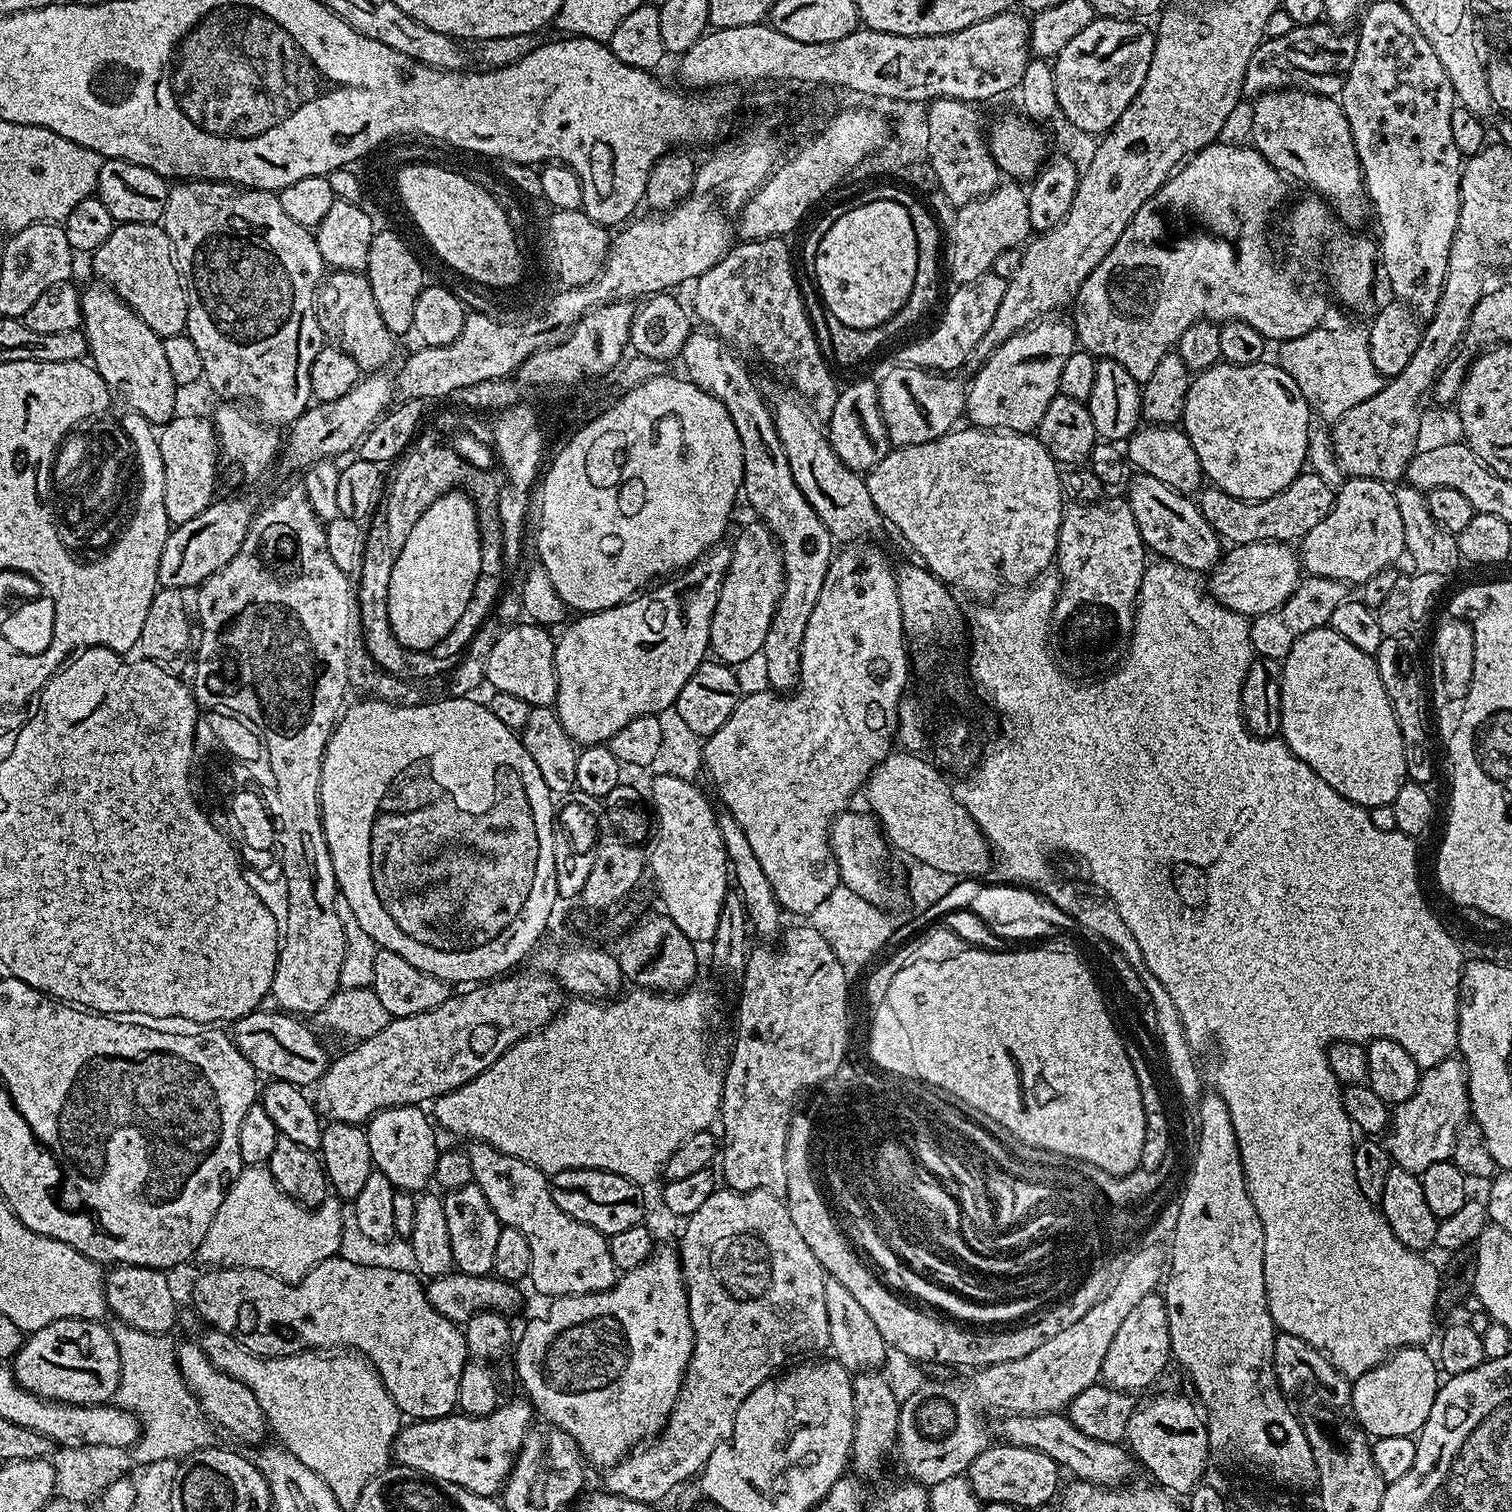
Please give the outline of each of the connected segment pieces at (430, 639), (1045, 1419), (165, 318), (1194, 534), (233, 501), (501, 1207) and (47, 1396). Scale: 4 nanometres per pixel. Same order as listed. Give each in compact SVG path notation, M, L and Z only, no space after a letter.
M464 490L448 491L424 506L424 513L414 522L410 534L406 535L405 544L399 547L394 570L390 570L389 574L389 624L394 638L405 650L431 653L435 645L446 638L450 630L454 630L474 594L483 565L479 520L469 493Z
M1039 1412L1029 1416L1008 1414L1003 1418L999 1436L1003 1443L1038 1450L1038 1454L1046 1454L1046 1458L1054 1461L1065 1473L1073 1472L1071 1475L1075 1479L1102 1484L1105 1488L1115 1488L1133 1479L1134 1460L1127 1447L1082 1434L1064 1412Z
M130 222L117 223L112 229L110 238L102 242L95 252L91 253L92 268L103 287L112 293L154 334L161 338L181 335L188 326L188 290L176 265L176 251L172 249L166 230L159 224Z
M1140 472L1136 477L1129 479L1126 484L1126 499L1130 510L1134 514L1134 522L1138 522L1138 534L1142 534L1142 542L1149 553L1157 552L1157 557L1168 560L1172 564L1177 564L1179 568L1188 568L1197 574L1211 573L1212 569L1220 563L1222 559L1222 538L1214 530L1210 522L1200 512L1199 503L1195 499L1189 498L1185 493L1176 492L1166 482L1158 482L1158 478L1150 478L1150 474Z
M244 498L215 499L212 504L189 522L175 525L167 536L159 558L159 585L181 590L195 589L231 562L251 527L256 508Z
M476 1142L471 1147L467 1149L467 1153L474 1183L486 1194L501 1225L505 1228L522 1230L522 1234L526 1234L526 1242L530 1242L530 1258L532 1259L530 1281L532 1280L532 1288L538 1295L555 1298L590 1294L606 1290L616 1282L618 1270L614 1266L614 1258L610 1258L608 1237L594 1230L594 1226L586 1226L586 1222L578 1222L570 1218L570 1214L566 1214L566 1210L562 1210L562 1206L554 1202L549 1177L541 1168L522 1158L514 1158L510 1154L500 1152L489 1144Z
M59 1320L31 1333L10 1367L30 1394L58 1404L106 1404L115 1397L120 1381L118 1346L103 1323L95 1320Z

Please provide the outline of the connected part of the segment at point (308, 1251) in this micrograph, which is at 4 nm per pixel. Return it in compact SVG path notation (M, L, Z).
M241 1167L240 1176L222 1198L222 1206L218 1206L218 1214L214 1214L214 1222L210 1222L210 1230L206 1230L206 1238L202 1238L196 1256L204 1266L257 1268L282 1278L288 1284L297 1284L311 1268L318 1266L318 1262L339 1253L346 1219L345 1213L340 1213L340 1207L339 1199L329 1198L319 1208L305 1208L277 1186L267 1167Z

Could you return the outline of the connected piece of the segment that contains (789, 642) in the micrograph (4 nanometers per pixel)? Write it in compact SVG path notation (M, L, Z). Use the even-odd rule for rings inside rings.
M700 326L693 327L692 333L686 338L686 346L679 355L679 359L684 360L685 370L688 371L685 372L687 379L702 390L706 390L714 398L718 398L722 406L726 406L726 414L730 414L730 422L734 422L734 430L738 430L738 442L742 442L743 499L748 499L749 506L756 511L755 519L771 530L772 535L776 537L776 543L780 546L780 556L784 559L784 589L774 610L770 630L766 630L762 661L764 660L764 676L768 679L767 687L784 694L795 688L800 680L802 638L806 638L806 622L810 622L814 602L818 602L818 594L822 594L822 582L826 582L826 570L834 555L834 541L830 530L822 526L822 518L814 514L814 506L806 502L806 494L798 490L798 482L794 482L794 474L790 474L790 462L786 462L786 450L778 438L773 409L766 403L766 396L764 400L759 386L752 381L747 366L739 358L741 359L715 332Z

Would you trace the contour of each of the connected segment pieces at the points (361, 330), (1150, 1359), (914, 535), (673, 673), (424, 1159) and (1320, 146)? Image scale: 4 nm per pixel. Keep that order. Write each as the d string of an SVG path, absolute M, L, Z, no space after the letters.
M329 271L318 289L318 308L325 317L328 315L336 320L336 328L340 331L339 343L354 358L361 373L375 373L384 368L383 364L391 362L398 340L386 328L378 302L374 302L374 290L370 290L370 282L364 272Z
M1163 1295L1147 1296L1134 1306L1134 1310L1130 1310L1130 1314L1126 1314L1122 1326L1118 1326L1118 1334L1114 1334L1110 1350L1106 1350L1100 1380L1120 1392L1135 1393L1135 1388L1144 1388L1163 1374L1164 1367L1170 1364L1171 1354L1170 1322L1166 1318Z
M960 426L947 432L930 442L922 442L905 448L893 447L868 473L866 479L870 498L874 498L874 506L880 511L881 517L888 520L900 531L900 536L921 556L923 567L933 572L938 579L953 589L961 588L972 596L996 596L1004 588L1004 580L1015 590L1024 590L1033 582L1040 579L1049 571L1056 559L1056 543L1058 542L1058 530L1064 517L1066 507L1065 489L1060 486L1061 469L1056 459L1042 446L1039 435L1027 432L1005 432L1003 430L985 430L975 426Z
M728 542L716 544L679 574L673 575L667 582L657 583L655 586L641 591L624 604L607 608L601 612L577 615L575 617L577 620L573 619L563 629L565 632L556 640L556 703L554 707L566 734L576 741L577 745L607 744L610 738L614 738L614 734L618 734L618 730L622 730L622 726L626 726L626 722L634 722L634 718L639 716L657 715L667 707L675 705L678 694L682 694L682 686L686 686L686 682L690 682L694 670L698 670L698 666L705 663L706 657L709 655L710 618L714 618L714 606L718 606L718 594L722 594L722 582L726 578L726 570L730 568L731 561L732 544Z
M407 1104L406 1106L382 1110L378 1114L374 1114L372 1119L368 1121L366 1131L375 1171L386 1174L386 1178L390 1178L390 1182L397 1190L420 1194L427 1189L424 1188L427 1184L431 1185L433 1183L436 1174L436 1163L440 1157L441 1149L436 1148L437 1129L434 1127L429 1113L423 1107Z
M1289 88L1263 93L1255 97L1253 104L1256 105L1252 108L1251 147L1261 152L1285 177L1293 176L1294 179L1309 184L1313 193L1319 194L1331 205L1339 221L1341 218L1346 223L1343 225L1352 230L1359 229L1356 227L1363 222L1364 215L1369 215L1370 208L1366 203L1364 173L1360 171L1360 159L1350 134L1350 122L1346 122L1346 114L1339 99Z

